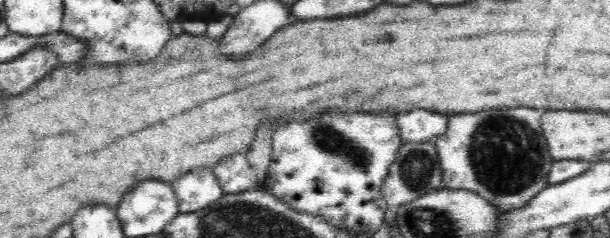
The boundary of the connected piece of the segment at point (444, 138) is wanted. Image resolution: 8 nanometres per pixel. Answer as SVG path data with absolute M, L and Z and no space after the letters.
M527 107L453 115L445 133L434 140L442 187L479 194L501 212L528 203L550 184L547 175L553 163L539 127L539 117L541 111Z

